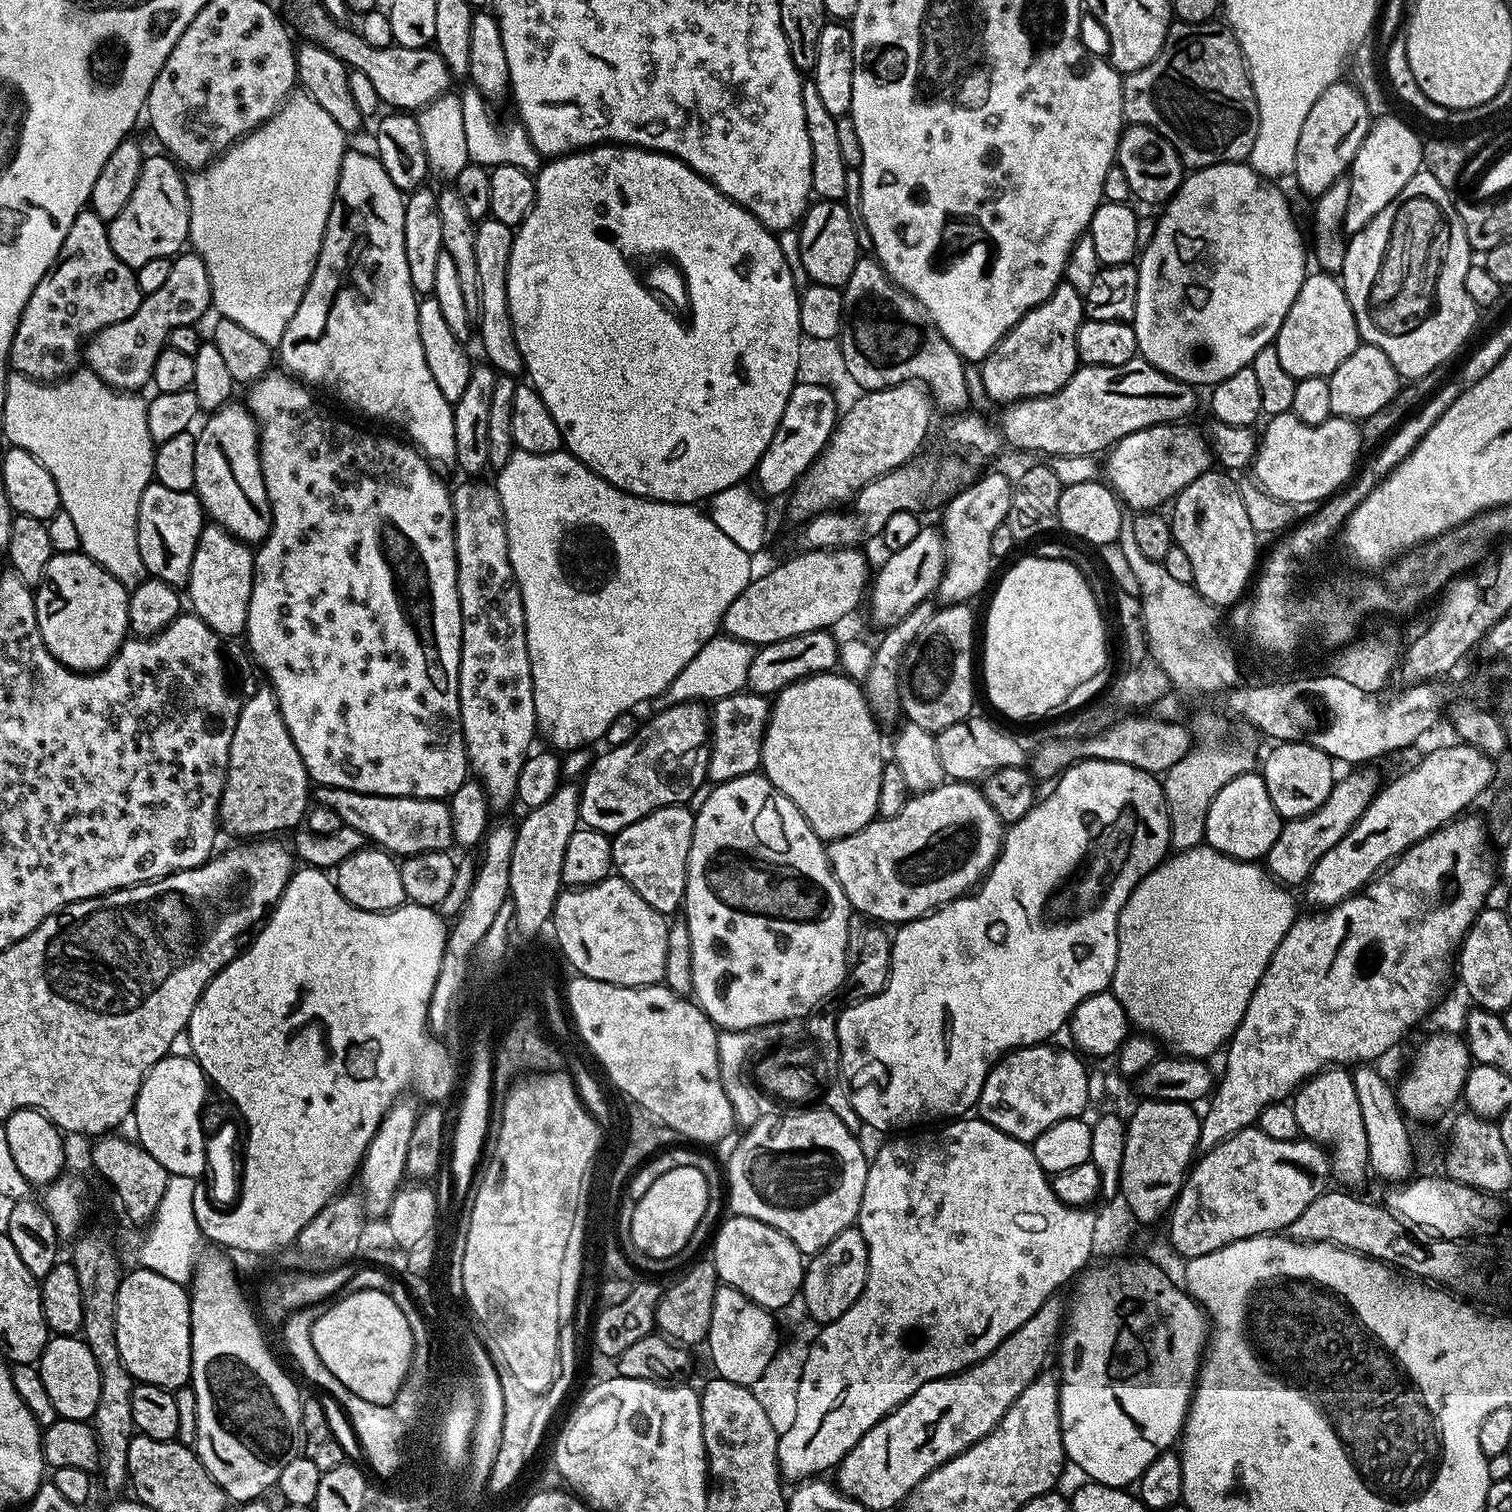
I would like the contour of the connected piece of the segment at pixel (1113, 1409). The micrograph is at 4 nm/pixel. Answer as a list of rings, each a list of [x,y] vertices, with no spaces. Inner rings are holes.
[[[1147,1258],[1109,1268],[1092,1267],[1085,1267],[1075,1281],[1058,1337],[1062,1446],[1065,1457],[1071,1463],[1073,1460],[1089,1481],[1127,1489],[1139,1481],[1160,1452],[1169,1451],[1179,1441],[1184,1431],[1200,1361],[1210,1339],[1210,1321],[1194,1297],[1179,1283],[1170,1282]]]

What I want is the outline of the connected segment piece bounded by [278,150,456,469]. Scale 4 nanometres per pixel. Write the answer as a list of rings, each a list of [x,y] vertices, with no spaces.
[[[345,151],[318,262],[306,294],[302,294],[302,302],[298,302],[298,310],[294,310],[290,326],[286,326],[286,334],[282,334],[278,360],[305,385],[316,390],[329,388],[342,403],[357,408],[362,415],[401,428],[403,435],[429,462],[441,469],[451,469],[456,463],[454,406],[446,402],[434,383],[430,366],[426,366],[422,338],[418,338],[418,294],[412,289],[406,266],[405,199],[405,193],[390,182],[390,174],[386,174],[386,166],[382,166],[379,156]]]

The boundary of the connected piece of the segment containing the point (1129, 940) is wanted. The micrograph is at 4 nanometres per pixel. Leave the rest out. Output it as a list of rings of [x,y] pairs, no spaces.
[[[1207,846],[1169,855],[1152,872],[1142,877],[1120,911],[1118,966],[1114,970],[1114,978],[1110,985],[1110,990],[1118,998],[1118,1002],[1122,1002],[1122,1010],[1126,1010],[1129,1025],[1133,1029],[1155,1038],[1161,1045],[1169,1044],[1172,1047],[1169,1049],[1173,1053],[1190,1056],[1194,1060],[1209,1058],[1208,1056],[1214,1055],[1219,1048],[1221,1051],[1232,1039],[1237,1026],[1242,1022],[1242,1018],[1246,1014],[1246,1006],[1250,1002],[1262,974],[1267,970],[1274,950],[1278,950],[1282,938],[1286,938],[1286,930],[1290,930],[1290,926],[1296,921],[1298,915],[1296,900],[1288,892],[1291,891],[1280,881],[1275,880],[1269,874],[1267,867],[1251,860],[1235,860]]]

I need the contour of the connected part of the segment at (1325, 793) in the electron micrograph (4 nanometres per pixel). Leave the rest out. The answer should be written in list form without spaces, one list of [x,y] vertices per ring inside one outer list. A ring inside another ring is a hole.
[[[1286,740],[1272,746],[1268,757],[1262,760],[1262,775],[1266,791],[1270,794],[1270,802],[1274,802],[1274,810],[1278,810],[1281,821],[1302,818],[1318,810],[1318,806],[1322,806],[1326,798],[1330,798],[1330,790],[1338,779],[1338,772],[1332,767],[1332,757],[1318,750],[1318,746],[1310,746],[1297,740]]]

